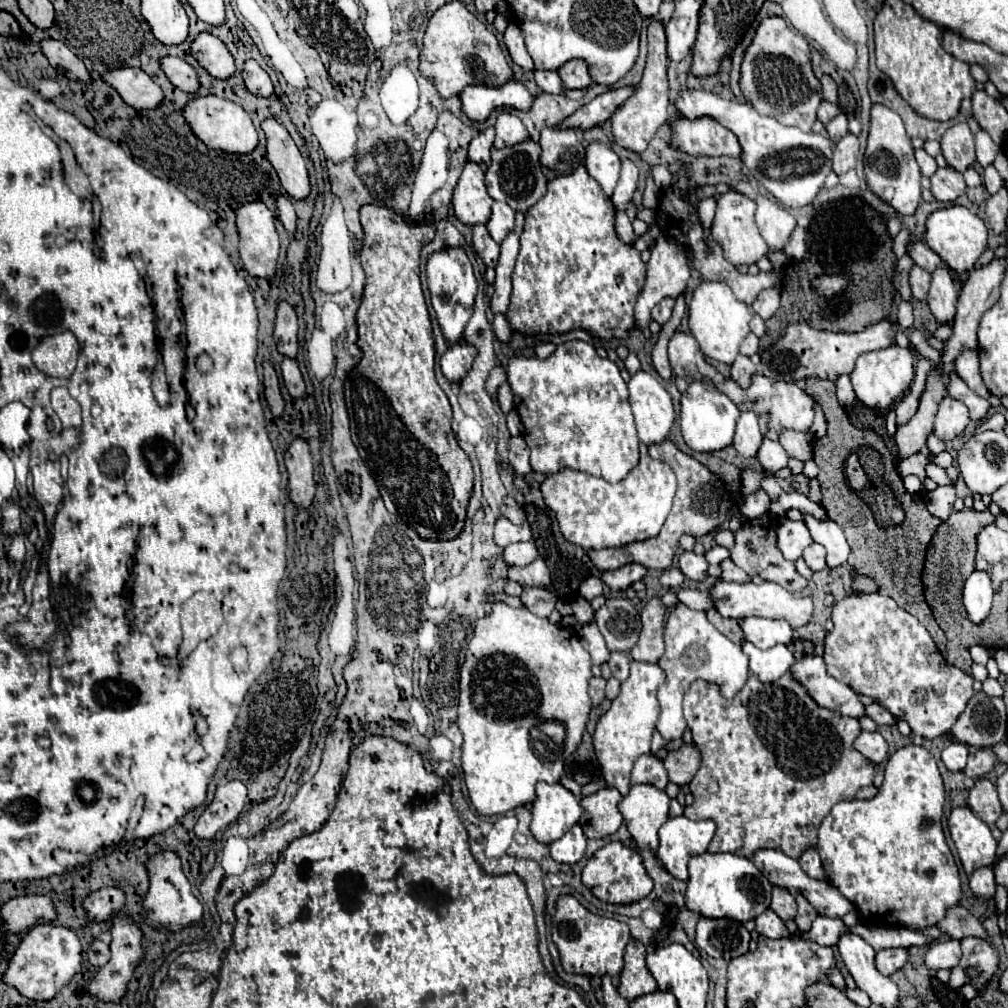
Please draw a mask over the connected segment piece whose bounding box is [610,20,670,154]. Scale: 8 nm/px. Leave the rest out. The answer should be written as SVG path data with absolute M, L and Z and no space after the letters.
M656 20L650 22L648 26L648 60L644 68L644 76L640 84L636 86L636 92L612 114L612 134L616 144L620 144L626 150L632 150L636 154L644 152L650 138L654 132L668 122L668 78L666 78L666 66L668 66L668 56L666 56L666 34L664 26L658 24Z

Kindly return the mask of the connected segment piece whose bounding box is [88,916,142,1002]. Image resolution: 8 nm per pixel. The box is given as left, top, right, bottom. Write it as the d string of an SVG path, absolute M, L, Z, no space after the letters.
M116 916L112 920L112 958L102 966L88 984L88 992L98 1000L120 1000L126 992L126 984L132 978L136 964L142 960L142 932L130 918Z

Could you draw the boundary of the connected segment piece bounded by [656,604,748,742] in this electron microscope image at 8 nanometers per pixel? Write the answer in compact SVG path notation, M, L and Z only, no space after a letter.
M678 604L666 622L664 628L664 640L666 640L666 652L658 660L658 664L666 672L666 682L658 688L658 700L660 700L660 718L658 718L658 732L666 742L682 738L686 730L686 720L682 716L682 696L686 694L686 688L692 684L692 680L710 680L716 682L722 688L722 694L726 698L736 696L736 692L746 684L748 680L748 660L742 652L742 646L720 634L714 624L706 618L706 612L690 610L684 604Z

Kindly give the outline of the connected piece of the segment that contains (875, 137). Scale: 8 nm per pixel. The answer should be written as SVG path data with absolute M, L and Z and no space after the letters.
M884 104L872 106L864 170L866 170L866 182L878 198L888 202L898 214L912 216L916 212L916 208L922 202L922 192L920 192L922 174L920 174L920 168L914 158L912 140L906 134L902 118L894 110L886 108Z

